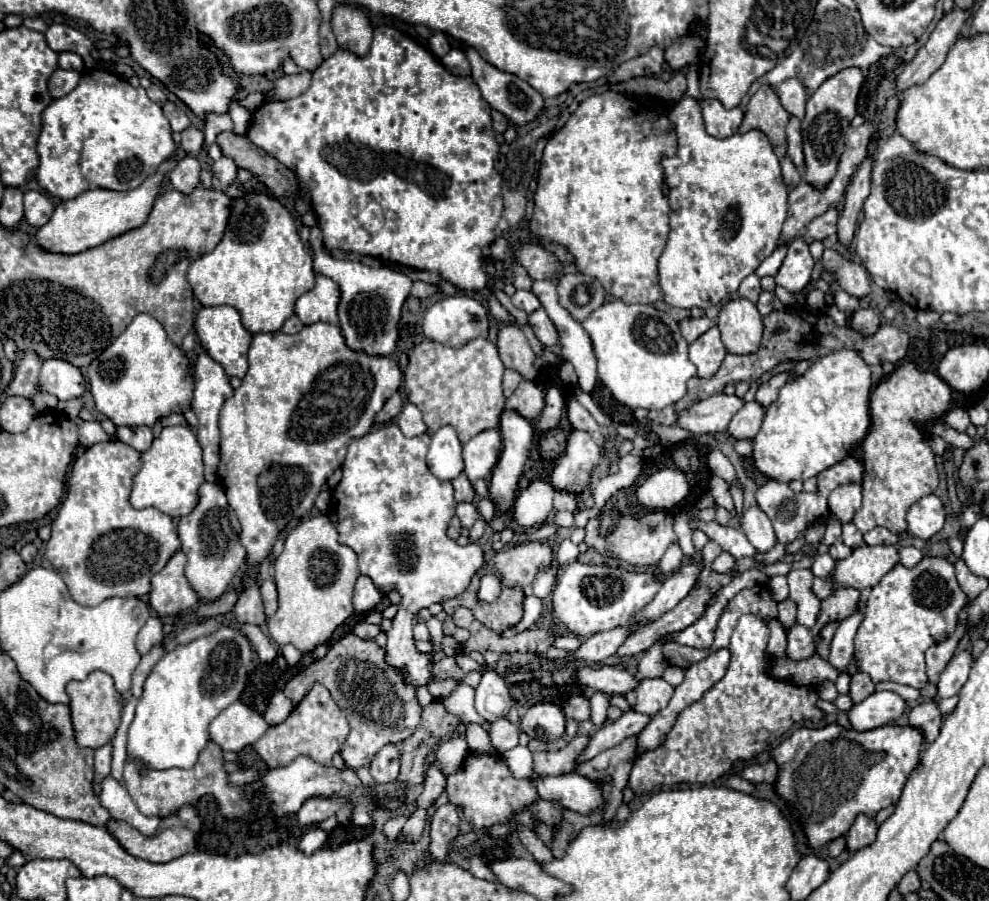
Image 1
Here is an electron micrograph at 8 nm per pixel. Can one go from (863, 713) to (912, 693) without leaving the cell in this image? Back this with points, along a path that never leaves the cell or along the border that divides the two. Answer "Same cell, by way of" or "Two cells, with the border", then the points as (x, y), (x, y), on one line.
Two cells, with the border (875, 692), (895, 691), (898, 695), (901, 695), (901, 697), (903, 697), (903, 699), (906, 700), (906, 702), (910, 703)

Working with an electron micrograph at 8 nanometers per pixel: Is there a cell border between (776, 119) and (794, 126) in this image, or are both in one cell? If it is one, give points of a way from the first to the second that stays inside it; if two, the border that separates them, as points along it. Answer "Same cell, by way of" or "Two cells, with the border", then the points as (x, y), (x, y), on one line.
Two cells, with the border (790, 116), (786, 128), (788, 154), (791, 158), (791, 161), (795, 164), (795, 167), (801, 172)

